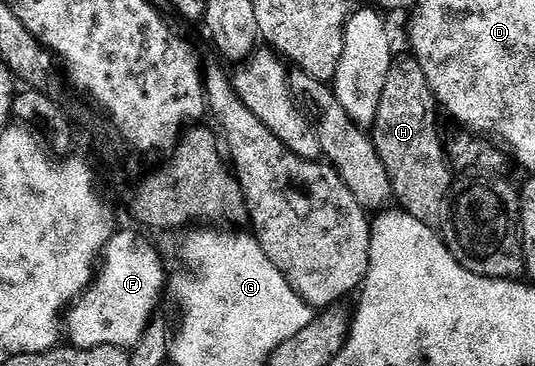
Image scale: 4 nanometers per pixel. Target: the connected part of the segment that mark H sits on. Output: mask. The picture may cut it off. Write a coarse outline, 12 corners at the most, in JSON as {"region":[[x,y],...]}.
{"region":[[421,65],[392,66],[373,128],[394,202],[444,218],[451,171]]}

